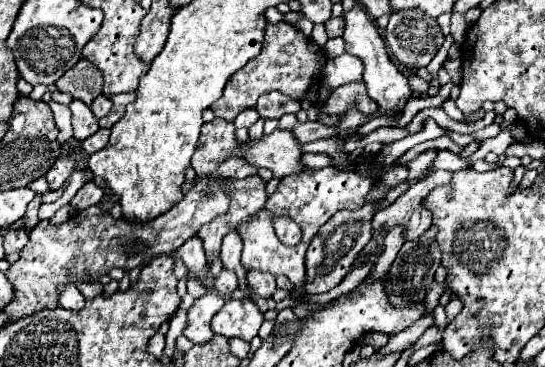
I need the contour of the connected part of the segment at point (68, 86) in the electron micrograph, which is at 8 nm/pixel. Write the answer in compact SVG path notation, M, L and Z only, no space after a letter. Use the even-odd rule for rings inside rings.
M82 58L74 70L66 70L66 74L58 78L56 86L60 92L68 92L72 98L82 100L90 106L92 100L102 94L102 82L102 72Z

